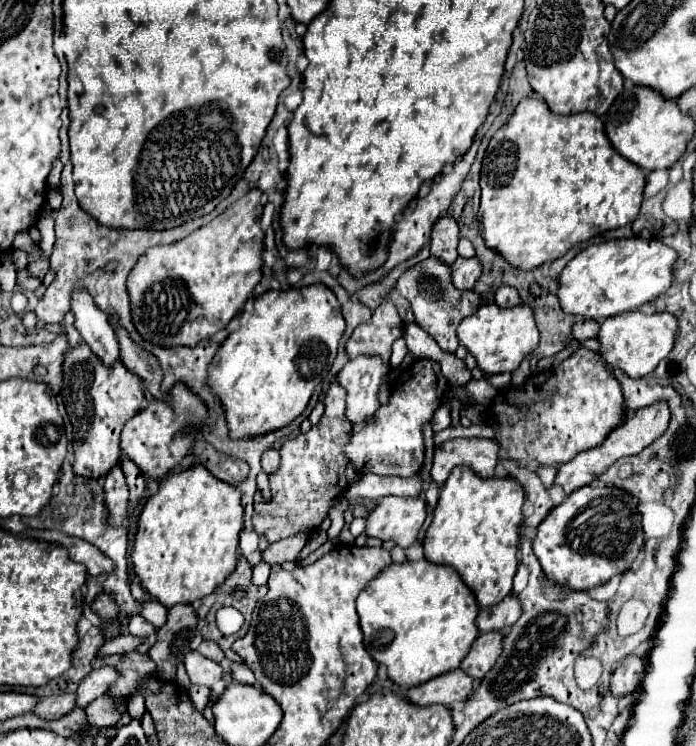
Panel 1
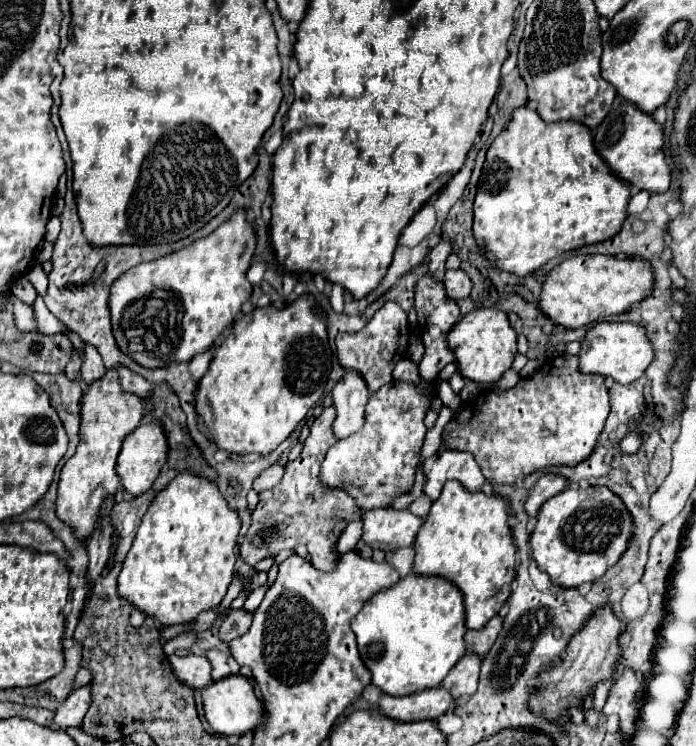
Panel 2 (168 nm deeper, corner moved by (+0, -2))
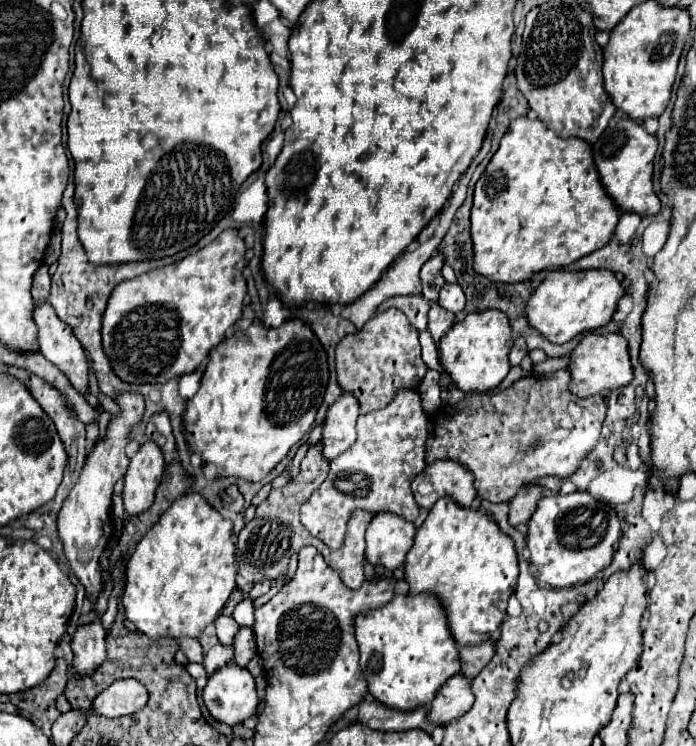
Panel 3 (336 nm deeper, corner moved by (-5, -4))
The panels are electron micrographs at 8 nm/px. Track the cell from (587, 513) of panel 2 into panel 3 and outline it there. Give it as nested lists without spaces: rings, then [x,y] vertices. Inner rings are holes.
[[[586,491],[548,495],[538,501],[538,507],[528,523],[530,561],[538,565],[542,583],[554,589],[568,589],[588,583],[596,573],[606,569],[616,553],[620,537],[622,525],[610,503],[598,501]]]

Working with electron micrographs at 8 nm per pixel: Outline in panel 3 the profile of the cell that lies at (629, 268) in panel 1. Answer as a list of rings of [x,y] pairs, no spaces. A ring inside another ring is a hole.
[[[586,269],[586,271],[550,271],[548,277],[536,287],[528,305],[528,323],[540,331],[552,343],[566,343],[572,337],[604,327],[612,321],[618,301],[626,295],[624,283],[606,269]]]

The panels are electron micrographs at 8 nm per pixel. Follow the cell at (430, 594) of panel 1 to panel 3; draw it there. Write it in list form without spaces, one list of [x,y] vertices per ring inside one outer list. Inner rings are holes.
[[[432,593],[418,595],[396,595],[390,603],[380,609],[362,613],[356,617],[356,641],[360,645],[360,667],[368,681],[370,693],[384,705],[394,709],[414,709],[420,705],[428,705],[436,691],[458,673],[458,643],[454,641],[448,615],[444,611],[442,601]]]

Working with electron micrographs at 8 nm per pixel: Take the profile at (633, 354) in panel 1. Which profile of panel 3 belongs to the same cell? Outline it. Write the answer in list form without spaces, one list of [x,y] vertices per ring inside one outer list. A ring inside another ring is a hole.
[[[588,333],[588,335],[584,335],[582,341],[578,343],[578,347],[570,355],[568,369],[572,373],[570,391],[578,397],[592,397],[596,393],[606,395],[612,389],[630,385],[630,381],[634,379],[628,345],[620,333],[606,333],[606,335]]]

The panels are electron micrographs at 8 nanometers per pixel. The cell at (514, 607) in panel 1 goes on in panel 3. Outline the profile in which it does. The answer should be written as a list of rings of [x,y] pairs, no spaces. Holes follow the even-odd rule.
[[[484,641],[482,645],[466,645],[466,647],[460,647],[460,663],[462,663],[462,673],[468,677],[468,679],[474,679],[482,669],[484,665],[494,657],[494,641]]]

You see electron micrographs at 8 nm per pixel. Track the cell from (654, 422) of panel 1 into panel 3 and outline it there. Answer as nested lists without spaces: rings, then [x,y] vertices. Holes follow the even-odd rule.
[[[526,485],[526,489],[520,489],[514,497],[514,501],[510,501],[510,525],[518,525],[518,523],[528,523],[536,503],[546,495],[546,489],[542,485]]]

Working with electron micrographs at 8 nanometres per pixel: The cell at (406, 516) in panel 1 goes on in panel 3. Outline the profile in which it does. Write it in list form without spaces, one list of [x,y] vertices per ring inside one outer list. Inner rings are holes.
[[[378,513],[366,529],[366,557],[372,565],[396,569],[414,543],[416,527],[394,513]]]

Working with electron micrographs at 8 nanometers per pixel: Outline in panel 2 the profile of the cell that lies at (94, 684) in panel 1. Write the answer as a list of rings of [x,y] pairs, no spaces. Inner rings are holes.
[[[89,685],[73,691],[61,707],[57,707],[53,723],[59,729],[69,729],[69,727],[81,727],[81,719],[85,717],[85,711],[89,709]]]

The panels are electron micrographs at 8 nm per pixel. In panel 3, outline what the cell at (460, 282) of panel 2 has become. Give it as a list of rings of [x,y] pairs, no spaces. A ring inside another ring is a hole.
[[[444,283],[442,291],[440,291],[440,297],[438,297],[438,303],[440,303],[446,311],[458,313],[458,311],[464,309],[466,295],[462,293],[462,287],[460,287],[458,283]]]

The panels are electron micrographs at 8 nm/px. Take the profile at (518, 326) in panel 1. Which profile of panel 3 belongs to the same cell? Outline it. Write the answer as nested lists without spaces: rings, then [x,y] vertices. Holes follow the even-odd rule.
[[[486,309],[482,313],[470,313],[464,321],[452,325],[452,329],[440,341],[440,359],[444,369],[450,373],[452,383],[468,391],[488,391],[504,381],[510,371],[508,353],[512,349],[514,337],[506,313]]]

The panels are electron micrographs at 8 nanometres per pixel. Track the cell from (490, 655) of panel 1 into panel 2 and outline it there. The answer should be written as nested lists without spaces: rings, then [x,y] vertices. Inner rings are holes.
[[[465,655],[449,671],[441,687],[447,689],[455,701],[459,701],[461,697],[473,695],[473,691],[477,689],[477,681],[479,681],[479,669],[481,669],[481,659],[477,659],[477,655]]]

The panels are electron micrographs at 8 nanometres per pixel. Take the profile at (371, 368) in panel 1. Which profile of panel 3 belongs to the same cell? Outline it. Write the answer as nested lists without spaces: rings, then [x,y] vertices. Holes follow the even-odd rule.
[[[342,393],[338,401],[332,405],[332,409],[326,413],[322,443],[324,443],[324,457],[334,459],[350,445],[354,445],[356,439],[356,419],[360,415],[358,399],[354,399],[352,393]]]

